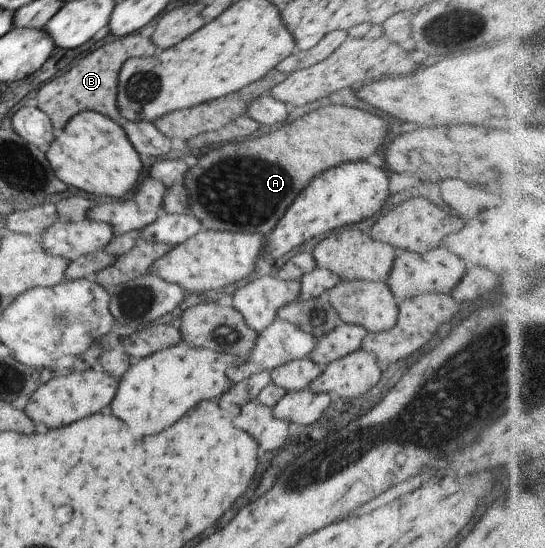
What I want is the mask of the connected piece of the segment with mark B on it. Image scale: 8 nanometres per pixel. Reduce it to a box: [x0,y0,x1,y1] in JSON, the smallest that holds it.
[37,33,158,130]

